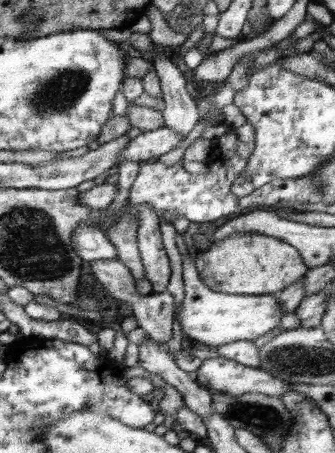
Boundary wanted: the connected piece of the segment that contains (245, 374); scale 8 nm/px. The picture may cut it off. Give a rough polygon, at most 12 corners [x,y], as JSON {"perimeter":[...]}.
{"perimeter":[[222,356],[202,360],[193,374],[212,393],[276,398],[291,383]]}

